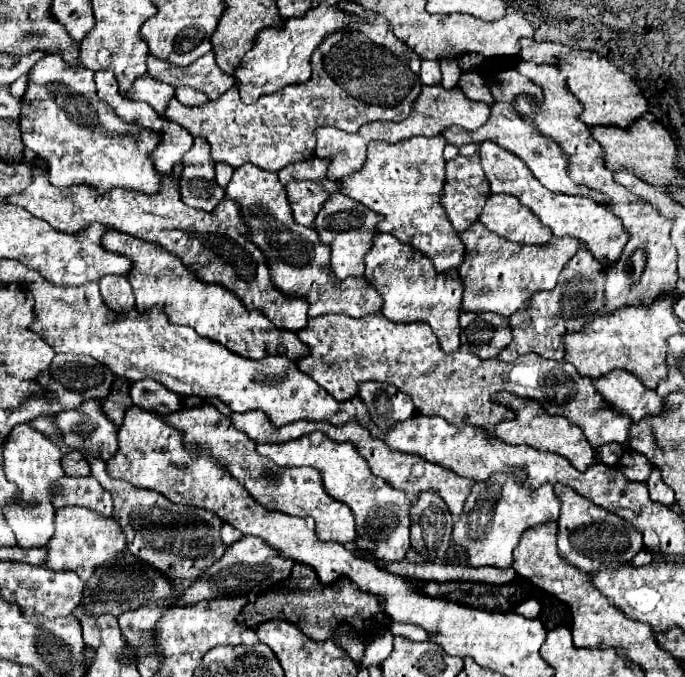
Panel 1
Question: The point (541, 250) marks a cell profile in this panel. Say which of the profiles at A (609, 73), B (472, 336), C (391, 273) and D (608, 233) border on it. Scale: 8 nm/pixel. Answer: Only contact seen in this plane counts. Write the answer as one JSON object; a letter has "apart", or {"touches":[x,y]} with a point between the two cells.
{"A":"apart","B":{"touches":[486,312]},"C":{"touches":[463,288]},"D":{"touches":[571,236]}}

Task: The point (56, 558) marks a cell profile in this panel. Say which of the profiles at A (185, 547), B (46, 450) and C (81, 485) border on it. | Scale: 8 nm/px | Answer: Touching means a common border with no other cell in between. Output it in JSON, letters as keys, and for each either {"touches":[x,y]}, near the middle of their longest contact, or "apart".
{"A":{"touches":[122,532]},"B":{"touches":[55,527]},"C":{"touches":[87,508]}}

